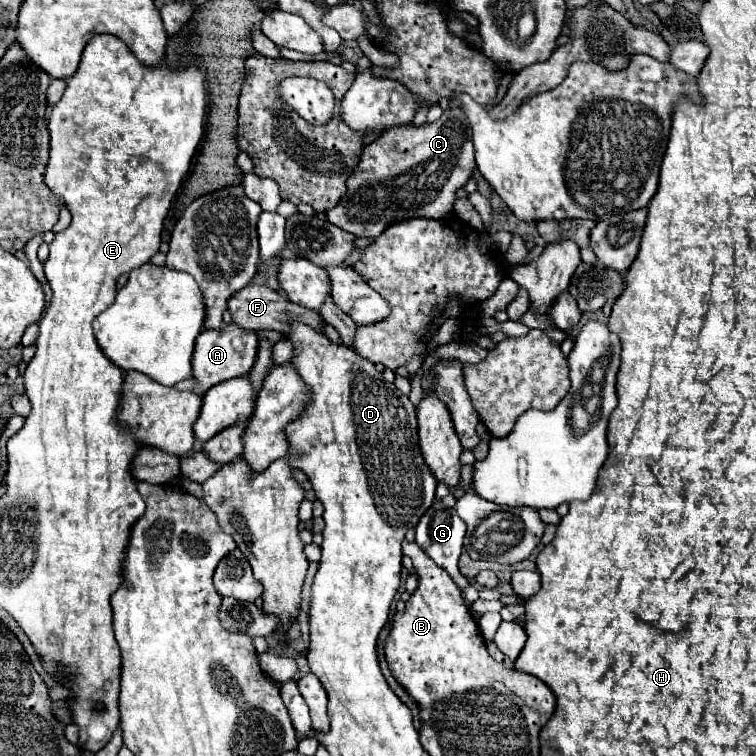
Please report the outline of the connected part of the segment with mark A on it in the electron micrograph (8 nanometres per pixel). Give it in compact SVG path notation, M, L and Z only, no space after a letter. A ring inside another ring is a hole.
M234 322L222 324L220 330L202 330L200 336L196 338L196 348L192 356L192 370L194 370L192 376L198 380L194 392L204 394L214 384L246 376L246 372L254 366L252 358L256 358L256 352L258 352L258 334L254 330L244 330Z

